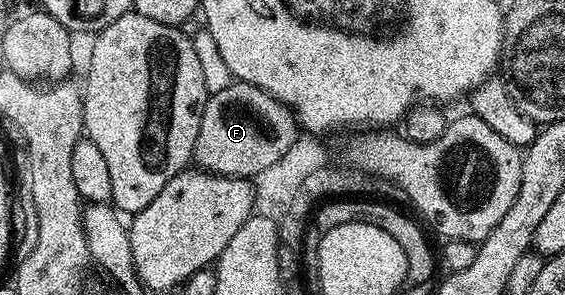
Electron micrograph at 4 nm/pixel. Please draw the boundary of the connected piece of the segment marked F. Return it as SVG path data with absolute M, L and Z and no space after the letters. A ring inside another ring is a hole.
M235 80L227 88L208 95L201 126L198 127L197 142L194 144L193 160L198 167L208 172L250 179L266 167L273 166L298 138L298 121L287 105L251 83Z

